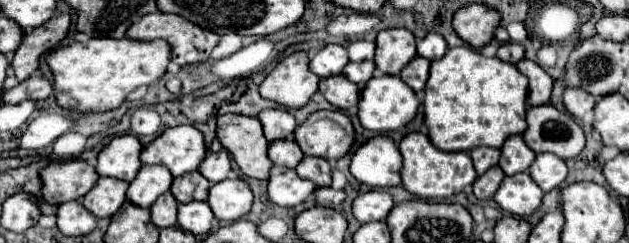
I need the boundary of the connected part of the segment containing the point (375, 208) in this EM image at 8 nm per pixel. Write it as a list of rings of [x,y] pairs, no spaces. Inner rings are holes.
[[[367,191],[357,195],[353,201],[353,215],[359,223],[369,223],[369,221],[383,221],[389,211],[393,209],[395,201],[389,193],[385,191]]]

